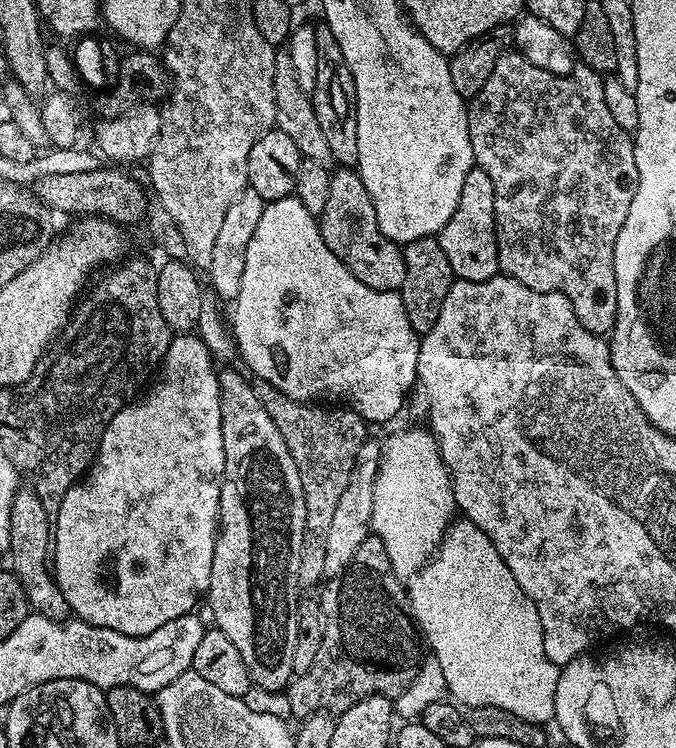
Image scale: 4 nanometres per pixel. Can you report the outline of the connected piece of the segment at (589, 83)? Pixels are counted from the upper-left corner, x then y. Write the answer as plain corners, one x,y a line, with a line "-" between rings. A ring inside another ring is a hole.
509,50
494,62
494,70
490,74
486,86
478,95
471,97
468,104
468,125
470,126
470,146
474,150
475,167
486,170
494,182
494,214
496,215
496,241
498,242
498,259
500,272
505,276
513,276
522,286
530,286
530,290
539,292
561,292
574,306
574,314
578,314
578,322
586,326
596,336
607,337
616,325
618,310
618,282
614,278
614,246
618,242
618,230
622,230
622,222
626,222
626,214
630,214
630,202
634,202
634,194
638,190
638,162
634,162
634,140
630,132
618,126
606,106
603,93
601,73
594,68
577,66
569,76
550,74
550,70
538,70
524,56
515,50

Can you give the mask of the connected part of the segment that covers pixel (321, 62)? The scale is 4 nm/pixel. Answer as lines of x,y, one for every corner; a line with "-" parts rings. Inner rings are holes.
327,26
316,28
316,45
318,46
318,82
314,82
314,90
310,94
314,114
318,114
318,123
330,146
333,161
340,166
356,166
358,165
358,122
354,78
350,74
350,66
346,66
346,58
342,58
342,46
338,46
338,38
334,38
334,34

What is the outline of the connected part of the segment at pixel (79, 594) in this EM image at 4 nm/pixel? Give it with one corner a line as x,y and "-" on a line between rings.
196,334
173,335
159,370
156,392
148,395
136,408
128,408
111,424
102,437
100,464
93,462
90,471
76,481
62,498
54,514
54,571
56,581
66,594
73,617
99,628
118,630
127,636
145,636
158,626
166,626
179,616
189,615
210,586
210,566
214,562
214,546
220,519
220,483
224,477
224,447
222,446
222,410
220,409
220,377
213,356

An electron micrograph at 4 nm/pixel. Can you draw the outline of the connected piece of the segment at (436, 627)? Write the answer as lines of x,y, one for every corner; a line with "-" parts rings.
460,518
449,527
448,531
444,533
444,540
439,548
436,549
435,556
411,579
408,593
411,615
422,633
427,647
428,644
432,647
431,655
438,662
438,666
442,666
442,674
446,674
446,686
451,699
457,705
467,706
468,708
498,706
502,710
510,710
510,714
518,714
518,718
522,718
526,722
534,722
541,726
547,725
547,720
549,723
555,717
554,702
556,701
556,691
558,690
560,668
554,662
550,662
550,658
546,656
544,631
542,630
542,622
538,618
536,604
525,594
522,586
518,586
518,582
514,582
514,574
510,574
510,566
506,566
506,562
502,562
502,554
498,554
494,542
490,542
487,534
482,530
478,530
478,526
474,526
474,522

